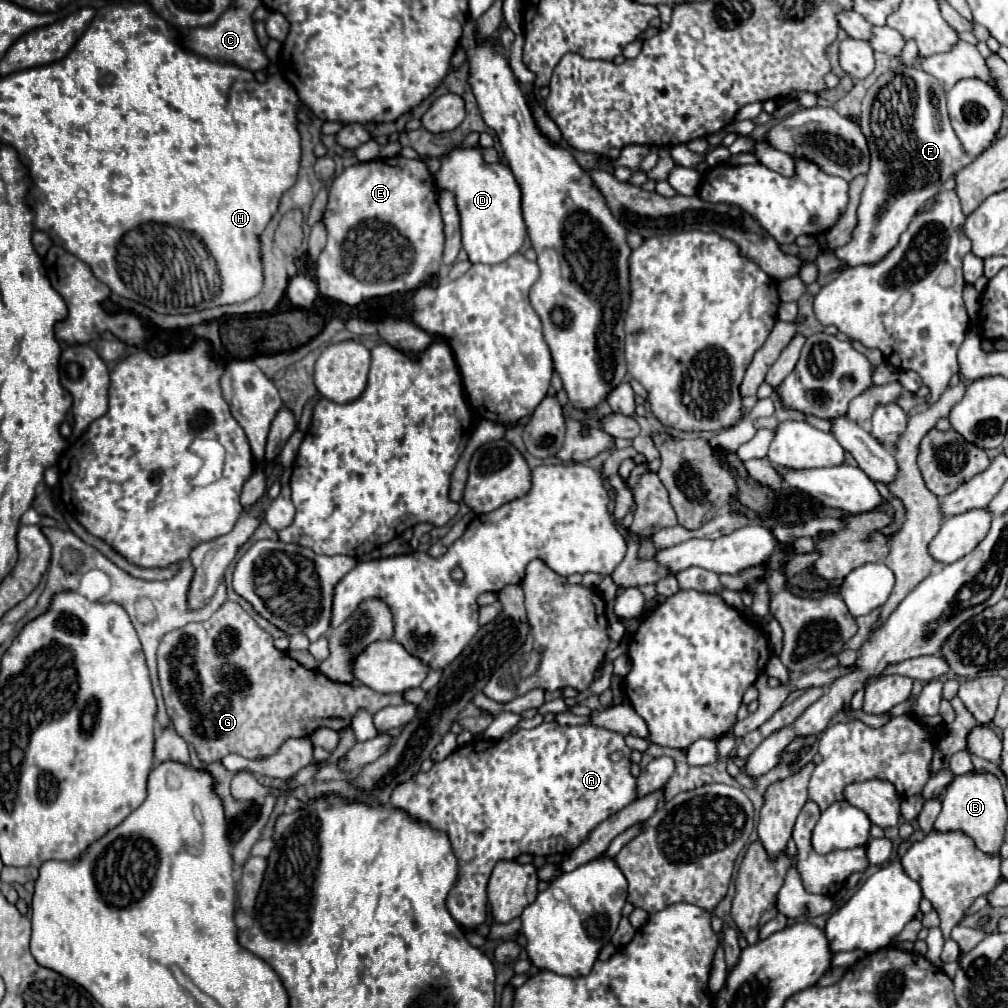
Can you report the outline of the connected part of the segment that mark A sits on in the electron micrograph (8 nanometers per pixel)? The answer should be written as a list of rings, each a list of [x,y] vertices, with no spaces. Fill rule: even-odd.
[[[555,721],[551,723],[541,723],[539,727],[535,729],[519,729],[517,733],[513,733],[511,739],[503,741],[493,741],[493,739],[479,739],[479,741],[471,741],[469,745],[463,745],[459,747],[457,751],[453,751],[449,757],[445,757],[443,761],[437,761],[433,763],[433,767],[423,773],[423,771],[417,771],[411,779],[399,783],[395,789],[393,789],[393,795],[391,795],[391,805],[393,807],[401,807],[405,811],[409,811],[409,815],[421,819],[421,821],[427,821],[431,827],[439,829],[439,831],[445,831],[451,839],[451,845],[453,845],[453,853],[455,857],[459,859],[459,879],[455,883],[455,887],[451,889],[449,897],[447,897],[447,909],[451,913],[451,917],[459,923],[459,927],[467,933],[473,933],[475,927],[479,927],[481,923],[485,923],[485,917],[487,917],[487,883],[489,883],[489,877],[491,877],[491,871],[493,867],[497,865],[497,861],[501,859],[517,859],[519,855],[523,853],[529,853],[534,856],[546,856],[553,855],[553,853],[559,853],[559,855],[569,855],[571,851],[575,851],[581,843],[587,841],[589,833],[599,825],[603,823],[605,819],[609,819],[613,813],[621,811],[623,807],[627,807],[631,801],[637,799],[637,793],[635,793],[635,777],[631,775],[631,749],[625,745],[625,737],[621,733],[611,733],[609,729],[599,729],[599,727],[593,727],[593,725],[577,725],[577,727],[571,727],[571,725],[559,725]],[[613,751],[621,751],[623,753],[623,759],[621,761],[611,761],[609,759],[609,753]]]

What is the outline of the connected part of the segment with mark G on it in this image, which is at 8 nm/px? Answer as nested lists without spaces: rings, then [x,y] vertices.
[[[225,601],[219,611],[203,623],[187,623],[185,627],[167,633],[157,651],[157,667],[167,715],[177,733],[197,749],[199,759],[205,763],[223,759],[229,753],[247,759],[273,755],[287,737],[311,735],[317,727],[331,727],[335,731],[345,729],[351,725],[351,717],[359,707],[373,715],[387,705],[403,703],[399,693],[375,693],[365,685],[351,687],[331,681],[315,669],[305,669],[287,653],[277,651],[273,647],[273,637],[233,601]]]

